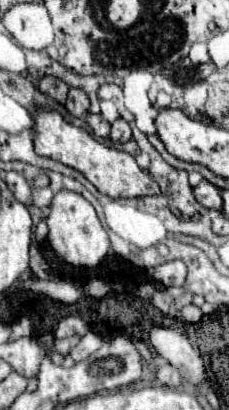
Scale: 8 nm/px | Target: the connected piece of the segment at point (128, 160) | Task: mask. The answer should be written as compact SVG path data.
M37 107L33 113L33 121L35 121L35 127L33 127L35 129L35 139L33 139L35 153L77 169L79 173L85 175L85 179L89 179L97 187L99 193L109 195L113 199L143 197L143 195L157 195L159 193L157 183L149 177L147 171L143 171L135 163L133 155L129 155L127 151L121 151L121 149L107 147L105 143L97 141L85 129L75 127L69 121L65 121L57 109Z

